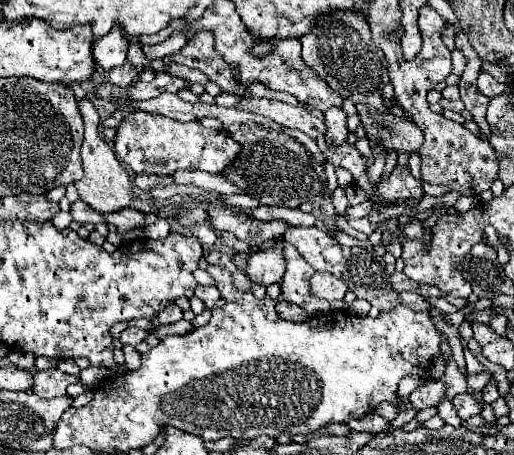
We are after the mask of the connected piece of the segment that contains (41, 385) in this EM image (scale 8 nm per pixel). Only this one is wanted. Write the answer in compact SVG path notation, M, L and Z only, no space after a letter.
M52 367L52 369L44 369L44 371L36 371L34 373L34 385L32 385L32 393L44 399L52 399L52 397L64 397L66 395L66 387L72 383L78 383L80 377L78 375L68 375L62 373L60 369Z

